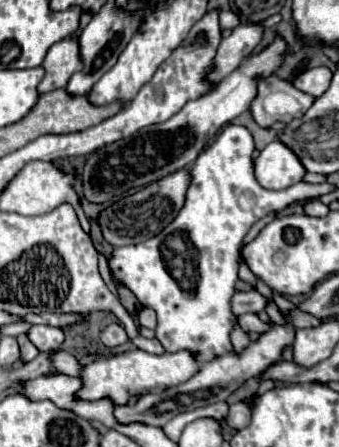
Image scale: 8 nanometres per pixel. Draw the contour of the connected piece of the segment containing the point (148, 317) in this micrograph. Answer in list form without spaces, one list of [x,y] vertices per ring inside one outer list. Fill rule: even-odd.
[[[141,309],[139,313],[139,323],[141,327],[147,327],[147,329],[155,329],[157,324],[156,313],[153,313],[151,309]]]

